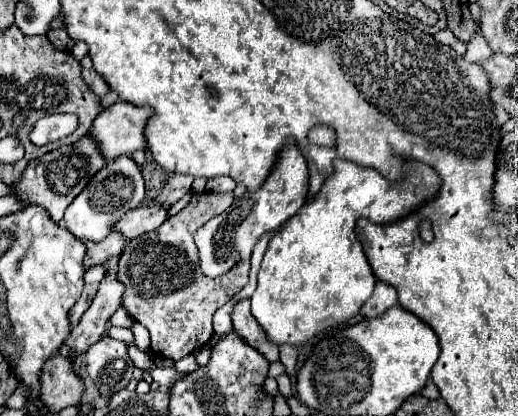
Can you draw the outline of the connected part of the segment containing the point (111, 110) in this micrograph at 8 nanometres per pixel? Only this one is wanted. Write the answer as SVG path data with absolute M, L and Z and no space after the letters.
M117 101L97 115L91 135L99 141L99 147L103 147L103 155L115 161L121 155L147 149L145 127L151 115L153 111L147 107Z

